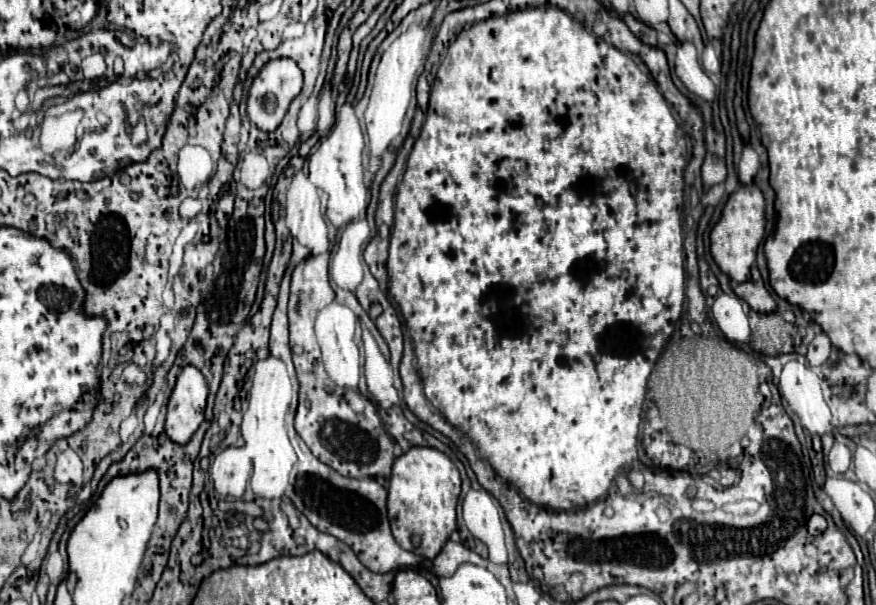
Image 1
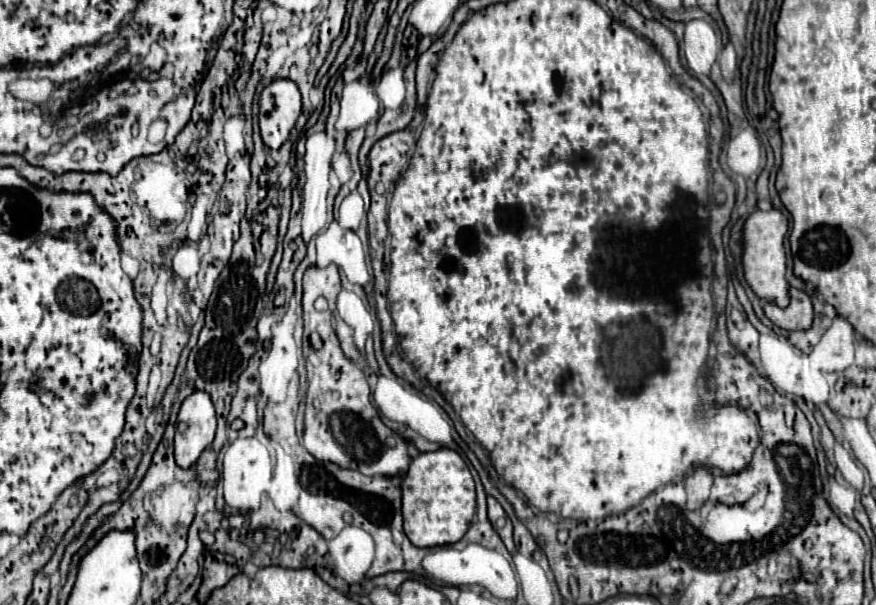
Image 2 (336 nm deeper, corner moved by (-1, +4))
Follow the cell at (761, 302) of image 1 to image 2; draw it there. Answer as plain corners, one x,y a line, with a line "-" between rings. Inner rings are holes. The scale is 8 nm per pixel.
789,287
789,305
785,309
777,307
775,303
765,301
763,311
773,325
787,329
787,331
809,329
811,321
813,321
811,299
807,297
805,291
799,291
799,289
793,289
793,287

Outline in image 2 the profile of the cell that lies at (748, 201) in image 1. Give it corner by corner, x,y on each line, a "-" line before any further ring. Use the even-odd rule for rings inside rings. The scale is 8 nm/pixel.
757,209
747,217
743,225
743,255
741,255
743,277
759,299
775,303
779,307
785,307
789,303
787,281
785,281
785,251
783,251
783,239
787,235
787,229
789,223
785,215
777,209
769,211

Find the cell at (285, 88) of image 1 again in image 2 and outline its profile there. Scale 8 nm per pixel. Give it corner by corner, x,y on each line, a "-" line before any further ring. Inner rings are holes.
275,79
259,97
259,129
263,143
279,149
301,115
301,93
295,81

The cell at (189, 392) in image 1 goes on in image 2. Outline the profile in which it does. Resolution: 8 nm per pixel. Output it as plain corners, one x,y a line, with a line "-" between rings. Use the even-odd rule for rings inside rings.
193,391
183,401
177,421
187,427
175,427
175,461
187,469
215,439
217,419
209,395
205,391

